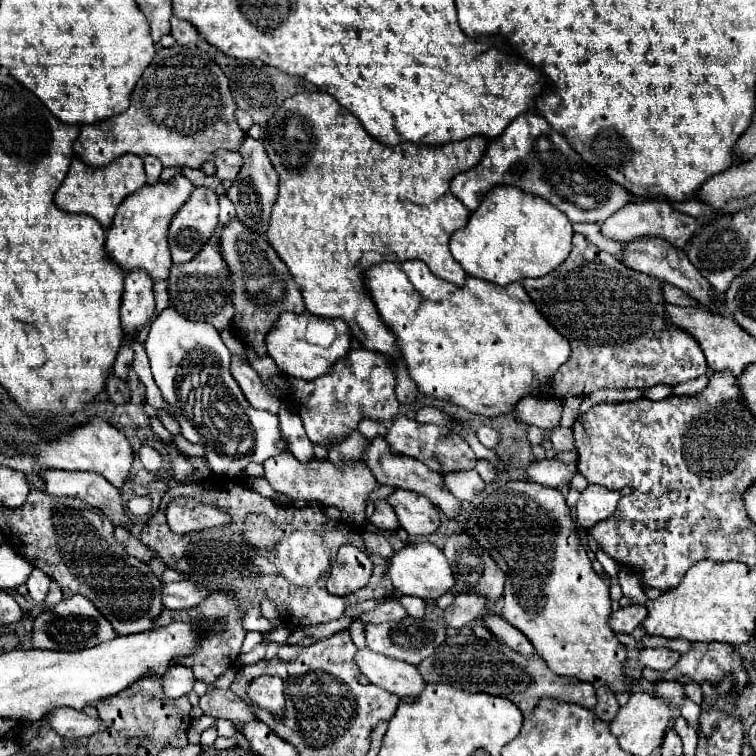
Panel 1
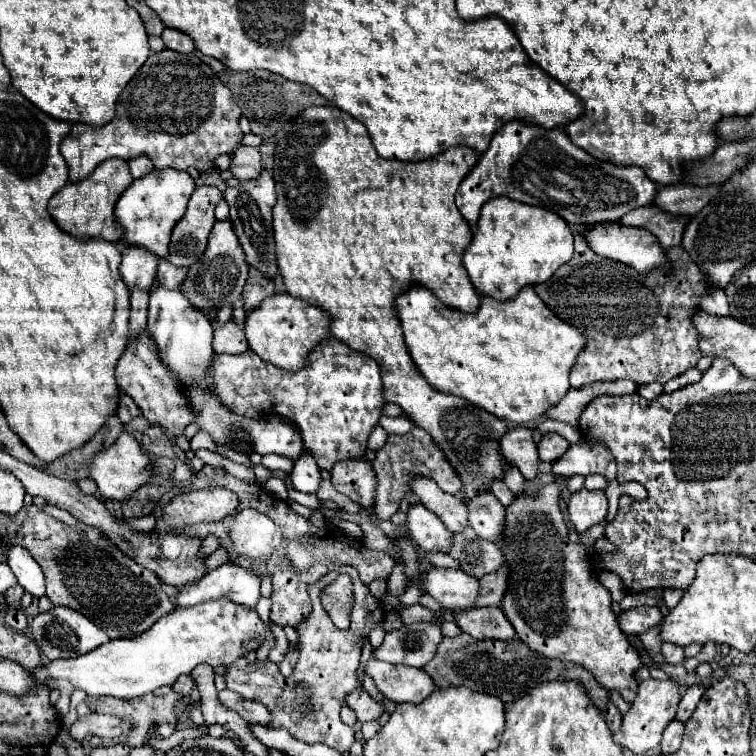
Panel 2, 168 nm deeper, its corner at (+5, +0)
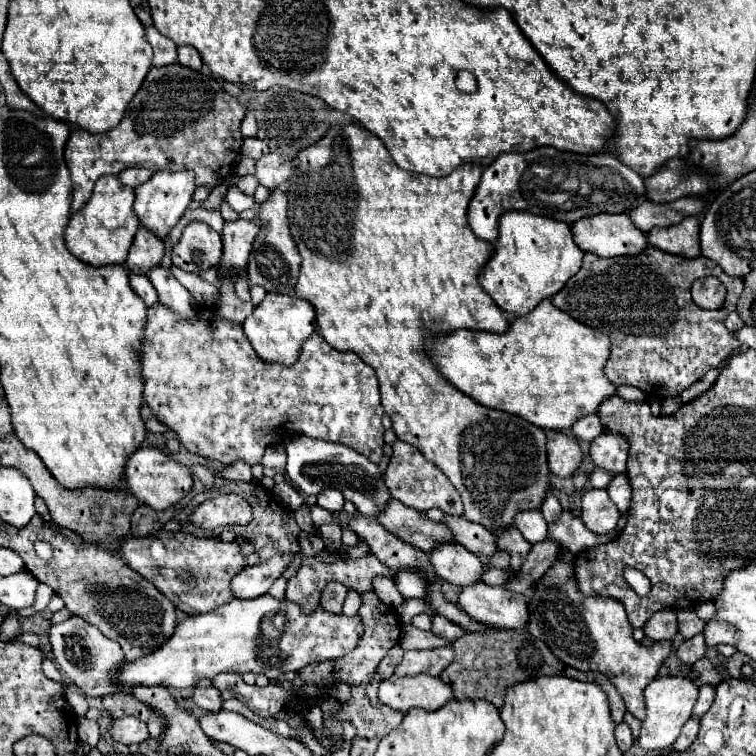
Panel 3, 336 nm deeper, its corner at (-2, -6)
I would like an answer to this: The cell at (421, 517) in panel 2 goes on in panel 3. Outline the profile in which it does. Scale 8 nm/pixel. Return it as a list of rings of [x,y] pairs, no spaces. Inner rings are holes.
[[[457,541],[437,543],[429,555],[437,575],[457,587],[479,581],[479,575],[483,573],[481,561]]]

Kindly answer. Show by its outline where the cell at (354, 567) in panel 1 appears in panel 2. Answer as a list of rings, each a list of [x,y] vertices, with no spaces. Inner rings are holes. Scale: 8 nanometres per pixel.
[[[338,567],[336,571],[324,575],[320,581],[316,581],[308,595],[312,599],[312,615],[296,625],[298,633],[298,649],[300,657],[290,677],[282,677],[278,671],[278,665],[268,661],[266,665],[254,663],[248,665],[244,657],[234,661],[226,673],[226,687],[230,691],[240,693],[246,699],[258,701],[268,707],[272,713],[272,725],[270,727],[284,727],[294,737],[298,737],[304,743],[326,743],[328,747],[338,749],[340,753],[346,753],[350,745],[354,743],[354,729],[344,725],[340,721],[340,709],[344,705],[344,699],[350,691],[354,691],[358,681],[358,663],[360,663],[360,651],[364,645],[364,639],[370,635],[370,631],[384,619],[384,607],[382,601],[374,599],[368,587],[360,581],[358,571],[354,567]],[[340,573],[346,573],[352,577],[354,583],[354,609],[350,617],[348,629],[338,629],[332,619],[328,617],[326,609],[320,603],[320,595],[328,583],[332,583]]]

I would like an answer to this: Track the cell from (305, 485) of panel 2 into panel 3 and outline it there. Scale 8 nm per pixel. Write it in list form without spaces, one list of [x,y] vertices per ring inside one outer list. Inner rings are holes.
[[[327,487],[327,489],[323,489],[319,495],[317,495],[317,505],[319,507],[323,507],[323,509],[329,509],[329,511],[333,511],[333,513],[337,513],[337,511],[341,511],[343,509],[343,495],[341,495],[341,491],[337,491],[335,487]]]

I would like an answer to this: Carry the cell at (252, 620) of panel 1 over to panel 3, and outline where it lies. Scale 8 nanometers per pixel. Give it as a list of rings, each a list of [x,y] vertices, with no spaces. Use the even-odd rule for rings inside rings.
[[[273,557],[267,563],[257,563],[253,567],[245,567],[231,579],[231,591],[237,599],[255,599],[269,591],[275,579],[291,565],[291,557]]]

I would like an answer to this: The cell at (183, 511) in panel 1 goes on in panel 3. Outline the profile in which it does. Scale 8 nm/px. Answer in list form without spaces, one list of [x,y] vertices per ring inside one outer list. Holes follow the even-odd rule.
[[[221,493],[193,509],[191,523],[199,529],[217,529],[223,525],[245,525],[251,521],[251,505],[235,493]]]

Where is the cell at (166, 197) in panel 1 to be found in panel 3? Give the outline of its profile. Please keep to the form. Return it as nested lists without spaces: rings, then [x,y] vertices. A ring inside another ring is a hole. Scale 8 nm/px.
[[[159,171],[147,183],[135,189],[137,197],[135,197],[133,211],[141,221],[141,225],[147,227],[147,231],[165,239],[171,233],[171,229],[177,225],[177,221],[183,217],[183,213],[189,209],[193,201],[193,191],[195,191],[195,175],[191,171],[181,171],[181,173]]]

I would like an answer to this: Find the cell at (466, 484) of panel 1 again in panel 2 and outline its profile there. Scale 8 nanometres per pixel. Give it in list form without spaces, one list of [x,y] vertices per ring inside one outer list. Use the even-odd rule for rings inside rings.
[[[478,493],[476,499],[466,501],[470,511],[470,525],[476,531],[478,537],[500,543],[504,537],[504,515],[506,509],[500,505],[500,501],[492,493]]]

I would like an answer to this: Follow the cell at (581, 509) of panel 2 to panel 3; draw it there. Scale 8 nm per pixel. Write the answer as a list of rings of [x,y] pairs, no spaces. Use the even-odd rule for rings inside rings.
[[[589,489],[581,497],[581,519],[595,535],[611,533],[619,521],[619,509],[605,489]]]

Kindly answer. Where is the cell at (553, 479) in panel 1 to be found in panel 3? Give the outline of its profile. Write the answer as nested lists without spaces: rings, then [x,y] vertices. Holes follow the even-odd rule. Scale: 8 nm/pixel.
[[[603,431],[589,447],[591,463],[611,475],[625,473],[627,461],[627,439],[623,435]]]

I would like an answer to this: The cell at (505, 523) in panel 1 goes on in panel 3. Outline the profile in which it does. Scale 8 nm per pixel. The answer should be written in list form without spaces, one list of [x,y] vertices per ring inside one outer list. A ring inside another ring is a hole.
[[[561,551],[551,567],[531,587],[531,601],[527,605],[527,633],[543,641],[565,665],[579,671],[603,673],[627,703],[627,711],[643,721],[643,689],[657,677],[659,667],[671,651],[671,641],[661,641],[653,647],[639,645],[631,637],[633,627],[627,619],[623,603],[601,595],[585,597],[575,583],[575,557],[571,561],[563,561],[563,555],[565,553]]]

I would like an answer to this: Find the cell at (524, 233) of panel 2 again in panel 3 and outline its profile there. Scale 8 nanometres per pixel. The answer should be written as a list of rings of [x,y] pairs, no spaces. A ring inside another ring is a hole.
[[[505,211],[499,217],[499,237],[493,247],[495,249],[491,259],[479,271],[479,285],[505,313],[515,317],[527,315],[541,299],[553,297],[567,283],[567,279],[579,271],[581,259],[583,259],[583,251],[573,241],[571,225],[549,217],[539,217],[527,211]]]

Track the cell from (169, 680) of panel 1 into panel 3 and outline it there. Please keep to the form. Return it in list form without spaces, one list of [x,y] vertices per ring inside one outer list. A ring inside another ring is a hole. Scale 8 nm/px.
[[[195,687],[191,699],[205,711],[221,711],[221,693],[215,687]]]

